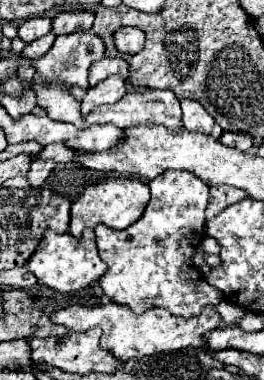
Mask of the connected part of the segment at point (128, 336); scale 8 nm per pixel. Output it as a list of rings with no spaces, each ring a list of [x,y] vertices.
[[[105,300],[101,306],[67,306],[55,316],[51,316],[55,324],[63,324],[73,332],[85,332],[95,326],[101,326],[101,348],[109,350],[115,354],[119,360],[129,360],[129,358],[139,358],[139,356],[151,356],[159,352],[173,352],[173,350],[183,350],[187,346],[205,346],[207,338],[205,334],[211,330],[217,330],[223,326],[223,320],[217,312],[215,306],[205,306],[199,316],[193,318],[179,318],[171,316],[165,308],[155,308],[147,310],[143,314],[135,314],[129,306],[119,306],[115,302]]]

